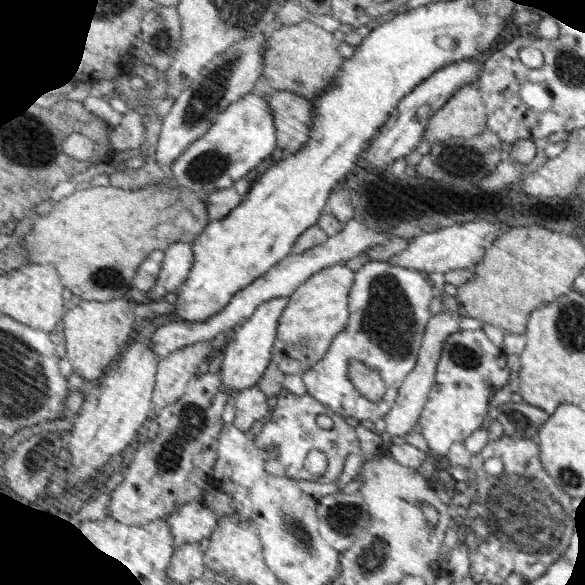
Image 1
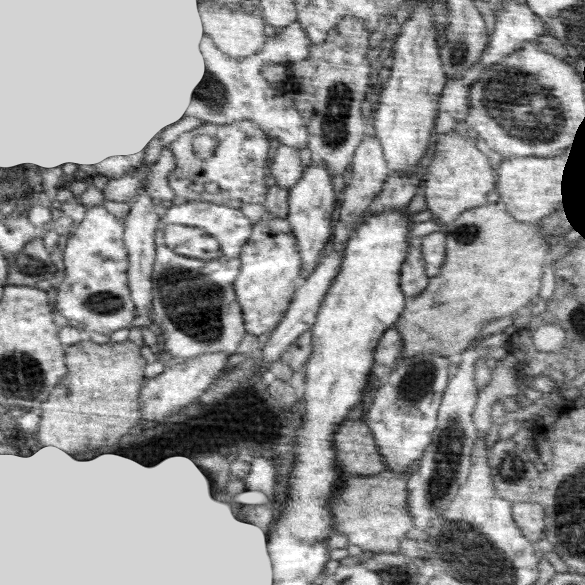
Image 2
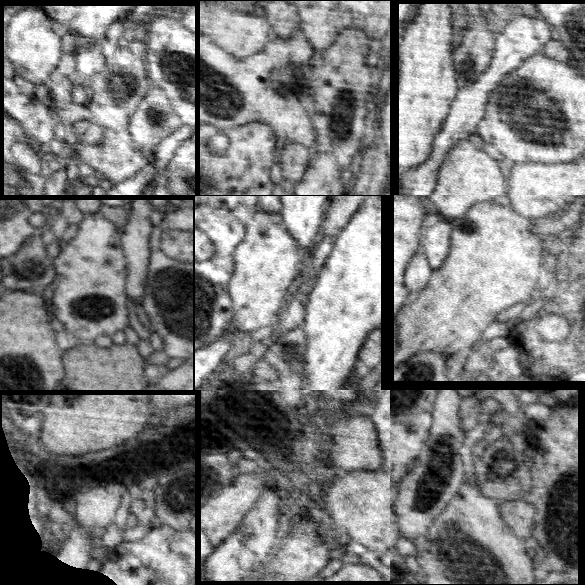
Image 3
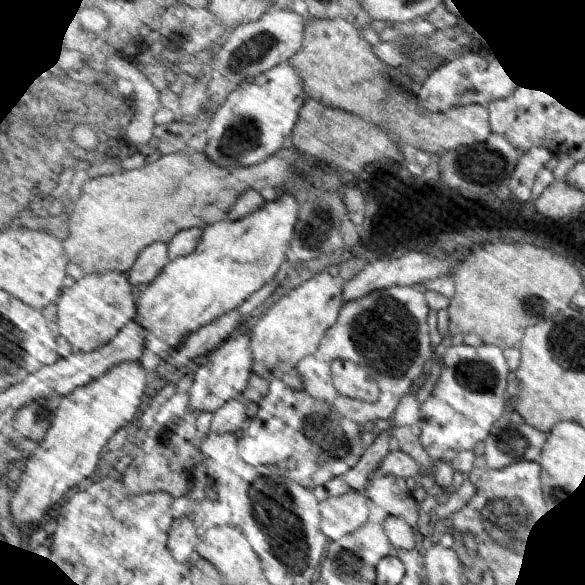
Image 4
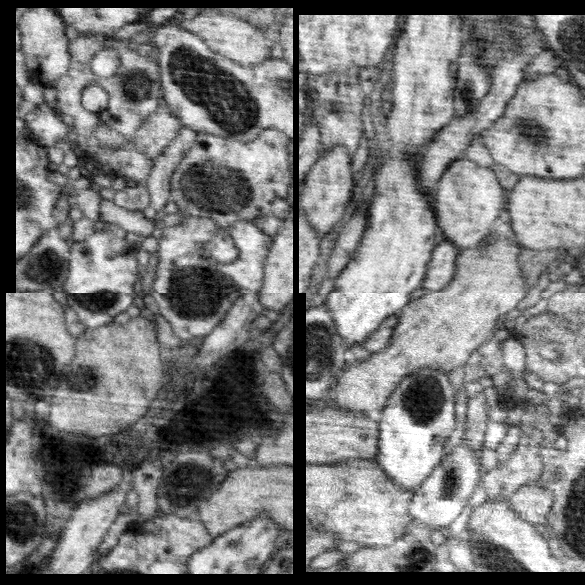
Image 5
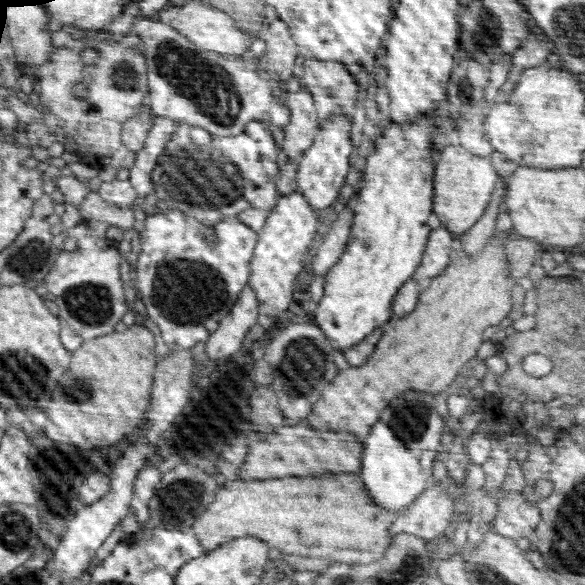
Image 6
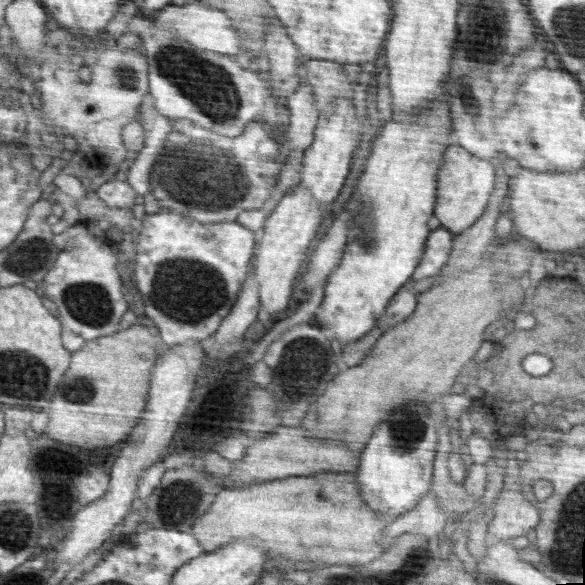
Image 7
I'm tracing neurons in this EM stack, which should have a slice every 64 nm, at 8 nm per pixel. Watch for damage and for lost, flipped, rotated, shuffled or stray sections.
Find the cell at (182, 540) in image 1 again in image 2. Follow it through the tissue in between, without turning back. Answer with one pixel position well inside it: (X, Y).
(208, 85)

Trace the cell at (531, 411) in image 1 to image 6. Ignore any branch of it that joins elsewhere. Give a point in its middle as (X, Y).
(32, 258)

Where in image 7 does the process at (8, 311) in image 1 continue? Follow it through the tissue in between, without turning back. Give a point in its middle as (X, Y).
(560, 212)

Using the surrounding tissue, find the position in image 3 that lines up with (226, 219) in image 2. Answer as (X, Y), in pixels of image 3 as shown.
(216, 219)

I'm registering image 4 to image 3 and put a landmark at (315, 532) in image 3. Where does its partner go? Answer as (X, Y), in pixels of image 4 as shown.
(390, 68)

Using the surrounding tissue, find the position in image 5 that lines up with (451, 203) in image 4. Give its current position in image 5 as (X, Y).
(199, 433)

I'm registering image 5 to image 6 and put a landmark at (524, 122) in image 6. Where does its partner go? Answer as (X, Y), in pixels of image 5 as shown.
(530, 136)

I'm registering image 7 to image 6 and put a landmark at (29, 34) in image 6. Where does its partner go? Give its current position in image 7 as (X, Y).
(29, 34)

